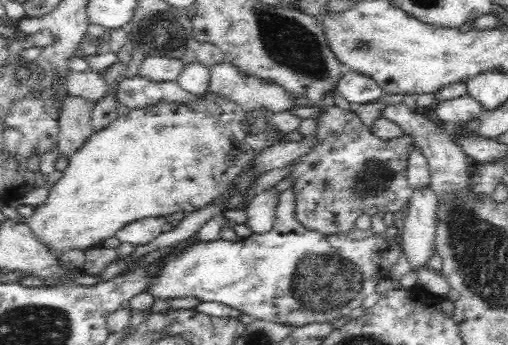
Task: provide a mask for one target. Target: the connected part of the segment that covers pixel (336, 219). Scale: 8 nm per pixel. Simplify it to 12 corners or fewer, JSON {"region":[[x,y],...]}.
{"region":[[322,107],[290,164],[296,219],[349,231],[409,203],[414,135]]}

